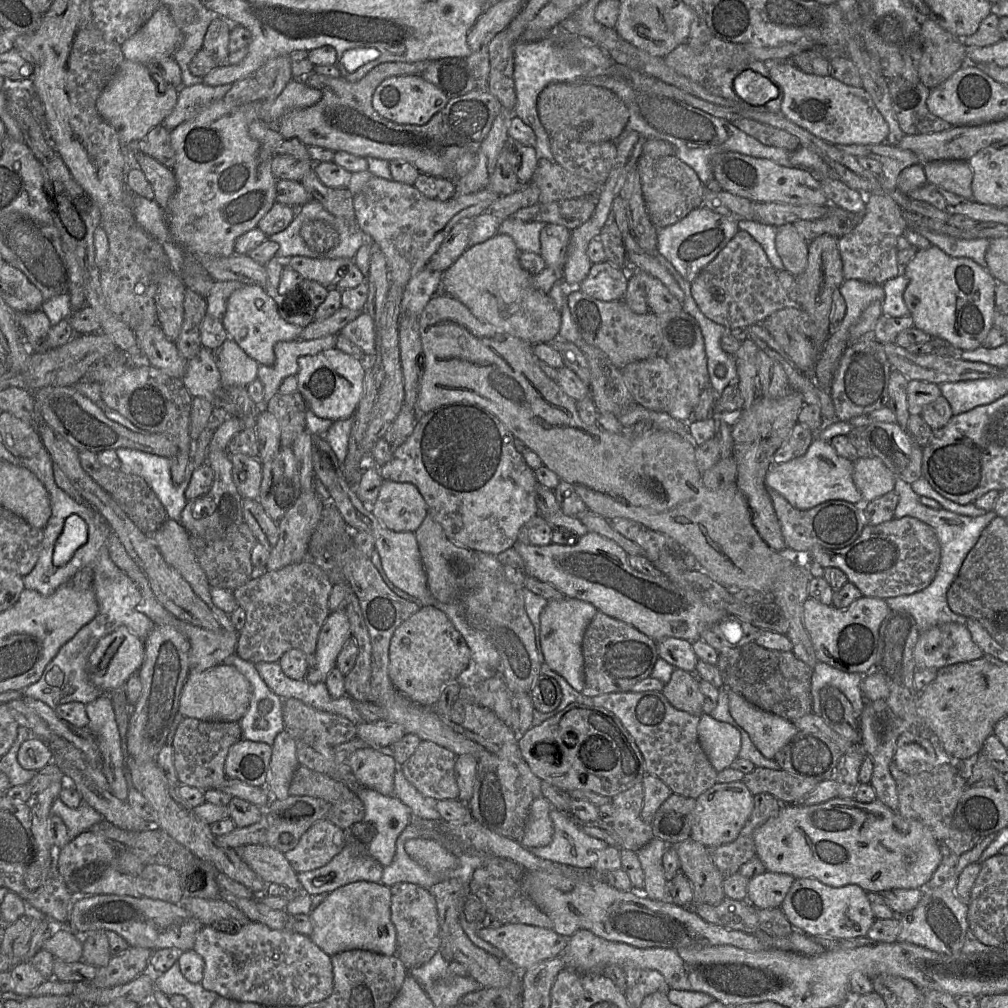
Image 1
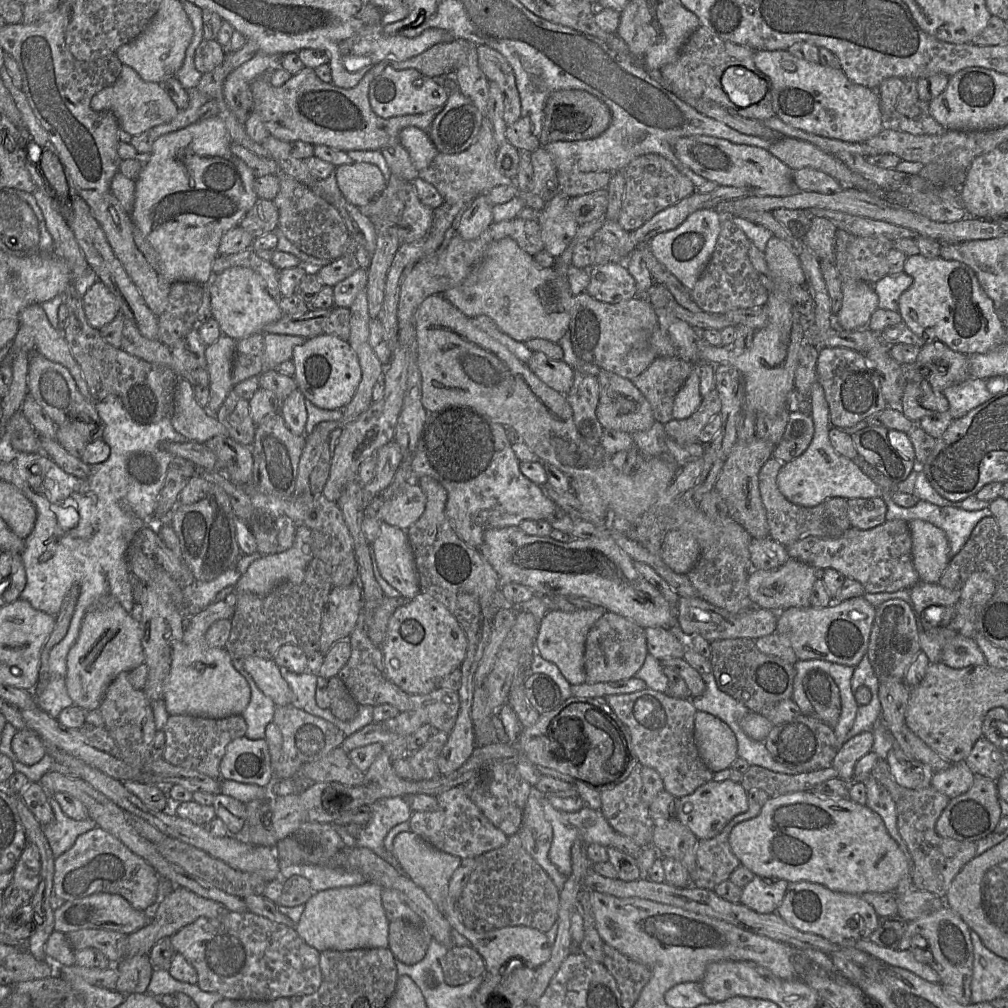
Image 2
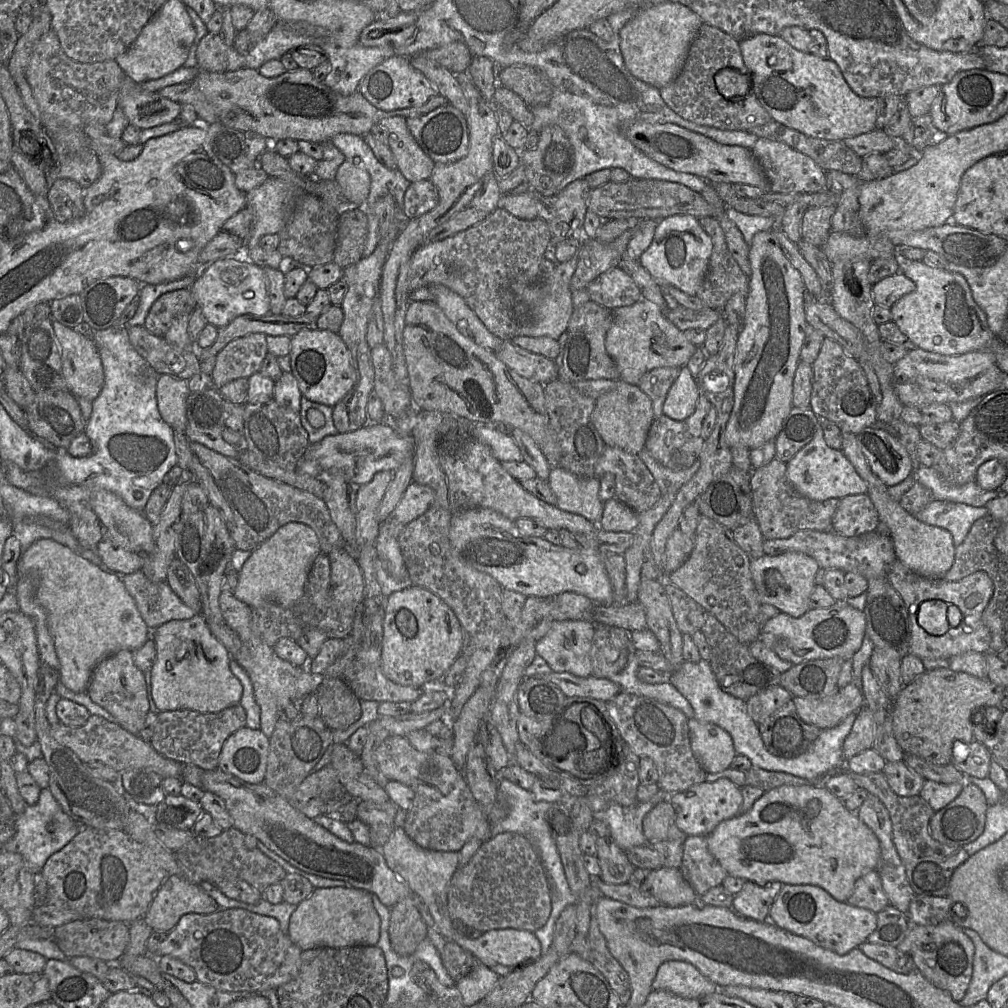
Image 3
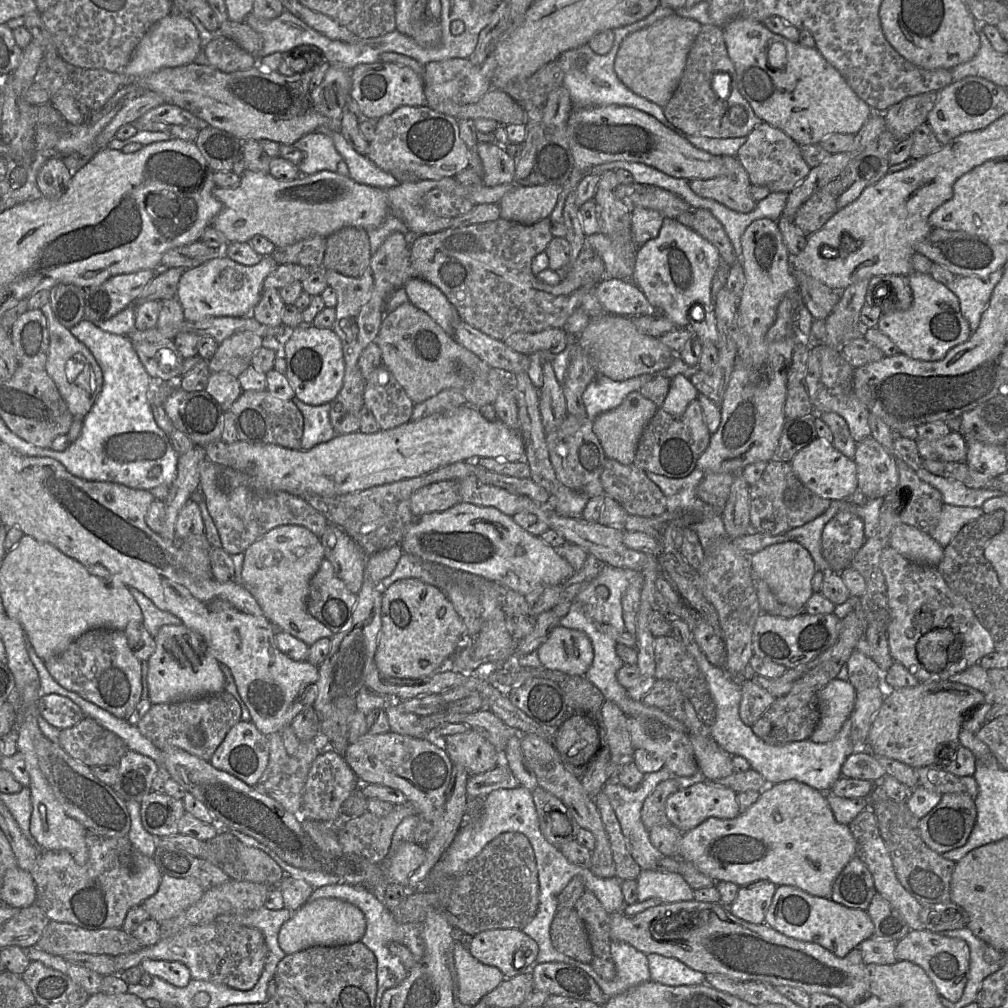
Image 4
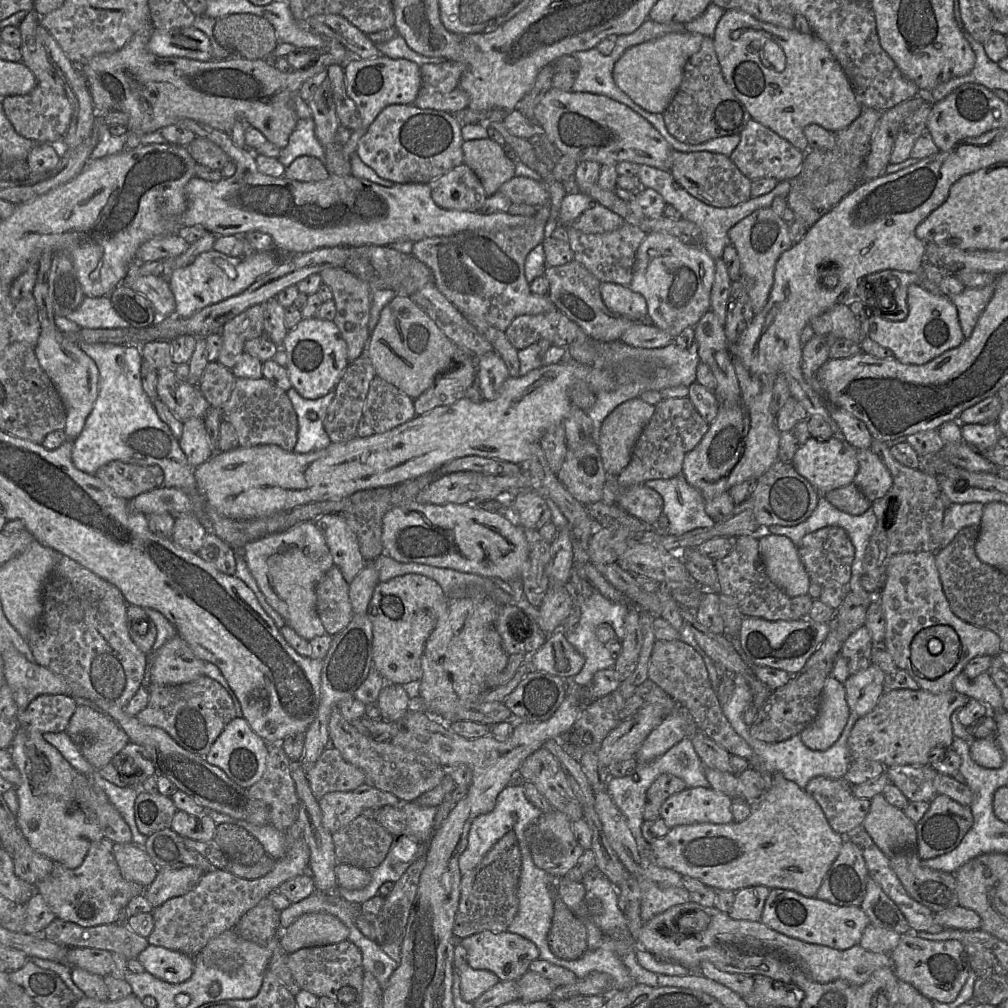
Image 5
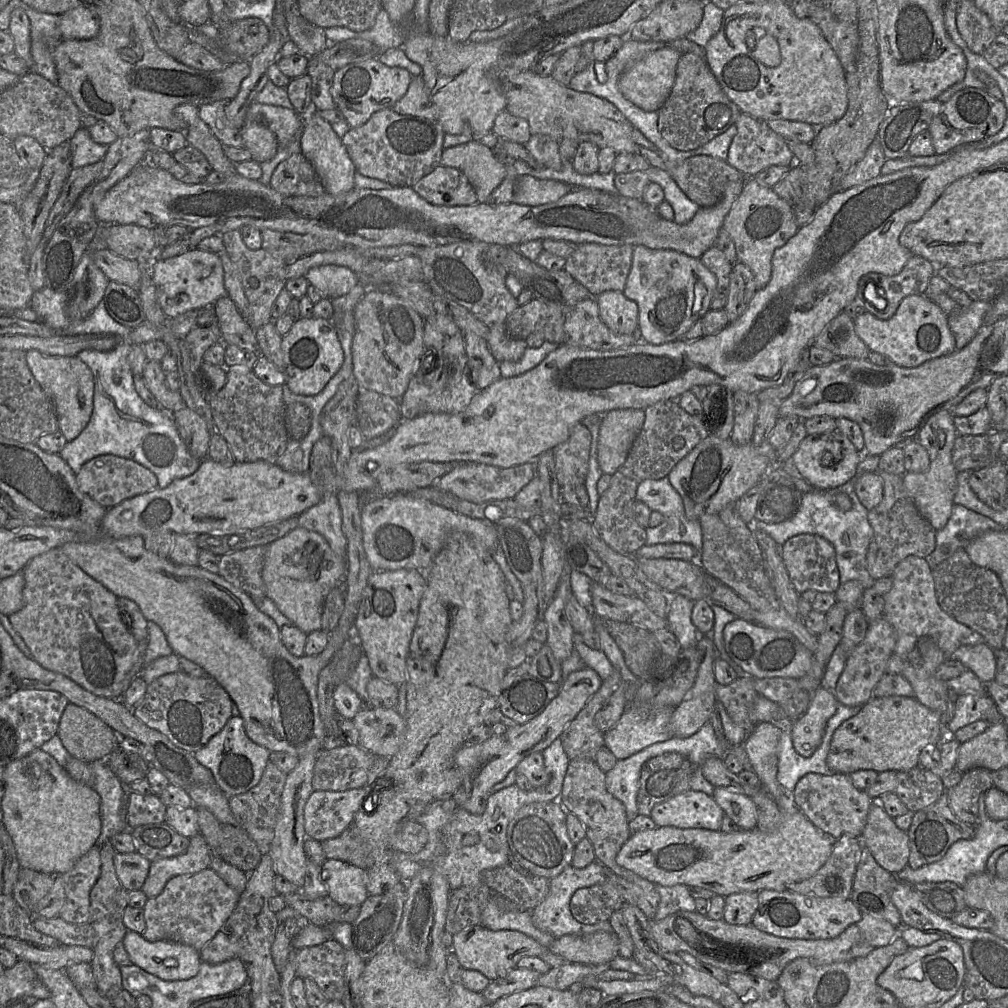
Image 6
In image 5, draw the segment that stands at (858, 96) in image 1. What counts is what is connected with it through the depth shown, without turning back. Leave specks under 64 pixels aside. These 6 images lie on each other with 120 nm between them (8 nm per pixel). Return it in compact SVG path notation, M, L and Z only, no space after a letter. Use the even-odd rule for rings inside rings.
M732 9L724 12L712 38L723 77L734 95L746 107L751 119L768 127L803 153L810 150L803 132L806 126L816 124L828 131L839 132L850 125L863 109L840 64L828 46L812 32L800 33L795 28L776 27L757 20L744 11ZM767 39L778 43L785 53L786 66L782 71L776 71L763 64L759 52L752 47L753 42L762 41L763 44Z

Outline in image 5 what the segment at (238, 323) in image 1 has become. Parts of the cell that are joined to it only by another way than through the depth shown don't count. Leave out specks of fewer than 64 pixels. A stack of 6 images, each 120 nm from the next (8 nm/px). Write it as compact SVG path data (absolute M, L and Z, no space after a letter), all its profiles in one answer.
M274 249L255 252L245 259L233 258L214 250L201 253L190 265L174 270L168 280L176 302L174 315L188 318L207 306L236 296L260 276L273 271L280 262L278 253Z

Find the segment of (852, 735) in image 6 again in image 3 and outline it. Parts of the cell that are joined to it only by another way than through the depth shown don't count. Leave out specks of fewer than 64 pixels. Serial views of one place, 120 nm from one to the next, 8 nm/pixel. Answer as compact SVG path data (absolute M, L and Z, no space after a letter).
M949 668L925 671L909 685L903 686L893 701L892 726L895 739L905 754L913 754L936 765L953 762L953 745L955 741L969 744L974 741L973 723L977 723L977 714L983 707L1000 706L1007 694L1007 689L992 683L987 678L955 672Z

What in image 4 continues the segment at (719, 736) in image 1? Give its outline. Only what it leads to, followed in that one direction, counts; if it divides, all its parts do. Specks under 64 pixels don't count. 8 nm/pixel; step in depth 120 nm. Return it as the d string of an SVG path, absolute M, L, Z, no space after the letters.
M689 736L698 767L709 781L725 778L734 772L732 756L711 736Z

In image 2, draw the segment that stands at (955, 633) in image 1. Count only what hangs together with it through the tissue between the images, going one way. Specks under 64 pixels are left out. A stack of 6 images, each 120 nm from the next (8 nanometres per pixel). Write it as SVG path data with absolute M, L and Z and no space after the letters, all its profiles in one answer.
M961 634L946 641L942 648L941 662L955 669L986 664L985 657L974 639Z

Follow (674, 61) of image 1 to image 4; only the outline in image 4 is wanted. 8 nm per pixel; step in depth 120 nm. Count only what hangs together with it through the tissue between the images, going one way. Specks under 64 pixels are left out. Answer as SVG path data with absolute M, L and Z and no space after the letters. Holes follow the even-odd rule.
M713 24L702 25L686 60L681 79L667 104L663 107L667 120L687 135L710 138L737 138L747 135L761 122L736 84L736 73L725 45L723 30ZM726 72L731 77L730 94L721 98L711 88L712 76Z

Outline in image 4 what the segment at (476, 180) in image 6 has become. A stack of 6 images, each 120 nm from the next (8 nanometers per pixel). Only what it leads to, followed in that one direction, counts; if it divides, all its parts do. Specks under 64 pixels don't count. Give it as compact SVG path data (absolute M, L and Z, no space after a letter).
M489 142L479 143L477 153L482 163L482 184L494 187L514 183L516 160L505 151L505 146Z

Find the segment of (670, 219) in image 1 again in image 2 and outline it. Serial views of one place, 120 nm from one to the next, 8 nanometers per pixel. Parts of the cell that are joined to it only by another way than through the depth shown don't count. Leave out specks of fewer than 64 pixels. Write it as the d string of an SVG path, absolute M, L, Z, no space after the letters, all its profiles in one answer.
M645 154L633 159L624 174L625 190L617 223L628 232L641 227L658 212L697 191L692 181L673 162L658 154Z

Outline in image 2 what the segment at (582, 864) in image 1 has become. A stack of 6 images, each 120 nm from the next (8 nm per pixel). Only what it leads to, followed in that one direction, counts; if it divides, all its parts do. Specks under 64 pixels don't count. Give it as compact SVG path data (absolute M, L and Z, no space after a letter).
M545 796L541 801L545 818L553 828L553 839L548 854L549 860L565 878L569 877L572 872L571 847L575 840L580 839L587 846L589 844L599 844L604 847L612 845L616 831L609 825L601 810L593 810L584 806L577 812L564 812L554 808Z

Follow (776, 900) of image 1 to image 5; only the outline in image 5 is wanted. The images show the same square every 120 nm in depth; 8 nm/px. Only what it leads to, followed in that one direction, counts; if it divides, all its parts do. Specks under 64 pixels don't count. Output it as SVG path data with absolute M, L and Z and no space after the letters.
M750 886L736 891L729 916L735 920L760 921L770 891L765 886Z

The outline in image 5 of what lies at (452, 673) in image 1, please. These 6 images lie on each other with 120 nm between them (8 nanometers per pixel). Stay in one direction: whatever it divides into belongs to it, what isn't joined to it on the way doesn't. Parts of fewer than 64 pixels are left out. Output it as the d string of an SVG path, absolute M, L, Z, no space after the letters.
M406 574L377 584L366 615L372 623L373 667L388 684L400 685L411 691L415 687L417 693L417 685L423 674L421 659L425 644L438 619L447 610L448 600L437 582L421 574Z

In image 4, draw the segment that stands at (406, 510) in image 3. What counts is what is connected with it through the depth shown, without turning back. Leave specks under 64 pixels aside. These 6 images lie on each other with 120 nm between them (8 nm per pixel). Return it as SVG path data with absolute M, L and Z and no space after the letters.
M446 480L427 485L411 496L410 508L413 516L443 512L461 502L458 480Z

